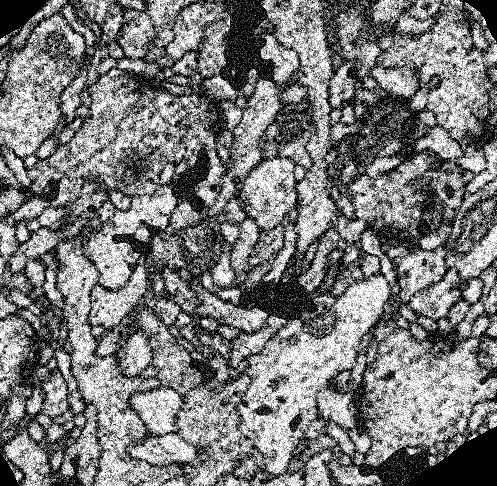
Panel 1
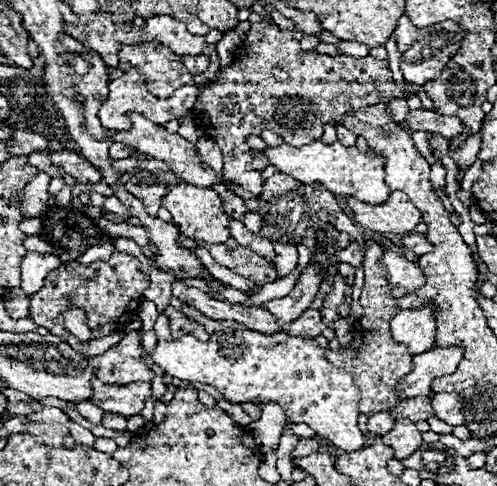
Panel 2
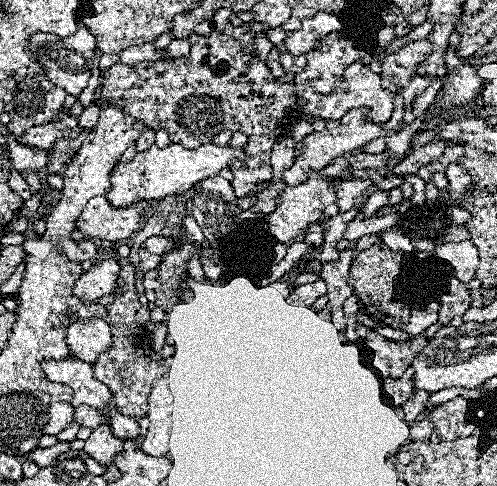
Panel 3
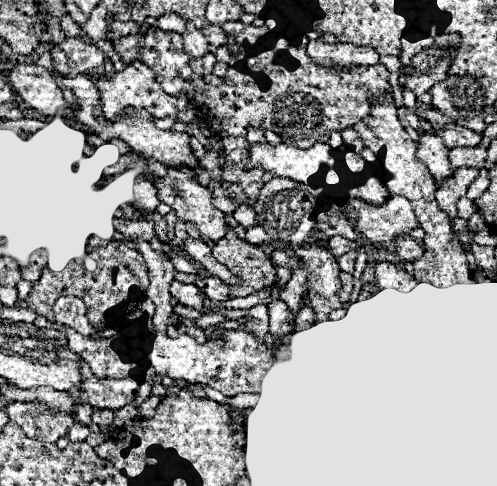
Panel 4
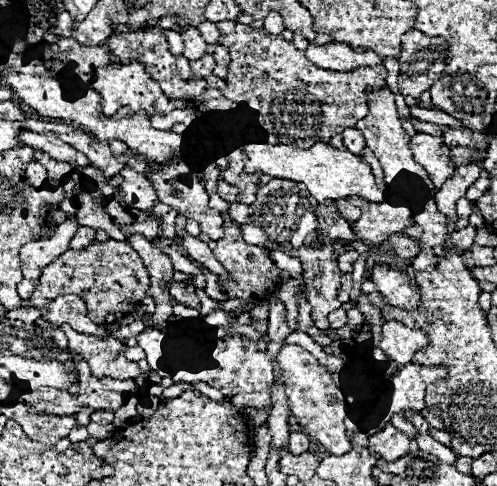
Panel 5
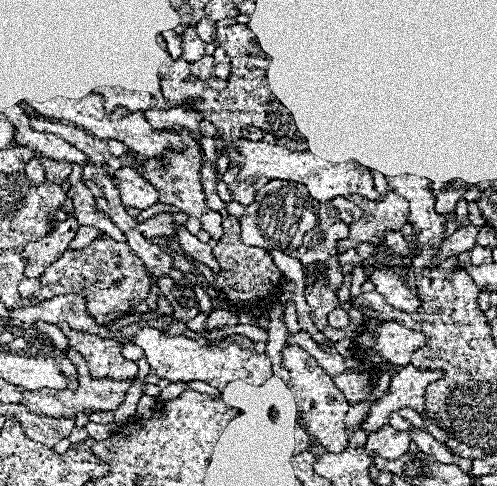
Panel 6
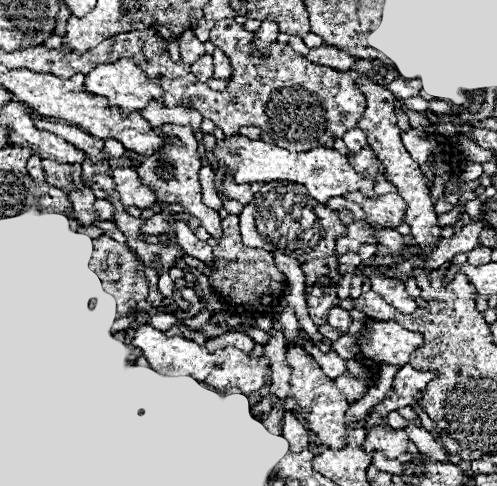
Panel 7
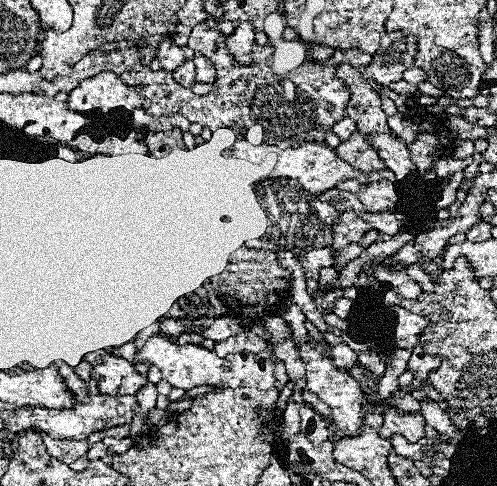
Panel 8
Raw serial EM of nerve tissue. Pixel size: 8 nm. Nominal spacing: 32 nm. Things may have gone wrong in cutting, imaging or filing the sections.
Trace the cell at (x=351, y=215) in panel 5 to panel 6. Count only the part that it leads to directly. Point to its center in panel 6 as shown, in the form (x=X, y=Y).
(x=349, y=213)

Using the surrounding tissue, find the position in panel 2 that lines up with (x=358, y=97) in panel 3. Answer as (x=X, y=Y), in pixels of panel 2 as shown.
(x=131, y=102)

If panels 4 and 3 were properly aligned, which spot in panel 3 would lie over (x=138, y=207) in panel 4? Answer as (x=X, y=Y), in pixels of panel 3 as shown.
(x=358, y=207)

